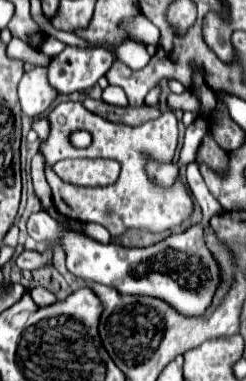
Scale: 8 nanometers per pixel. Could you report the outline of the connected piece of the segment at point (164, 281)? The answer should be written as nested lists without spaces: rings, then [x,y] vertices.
[[[191,162],[186,168],[186,182],[191,192],[195,192],[195,200],[203,208],[203,222],[191,226],[183,234],[169,234],[157,244],[145,246],[145,248],[125,248],[119,244],[101,244],[93,238],[89,238],[83,230],[77,230],[67,220],[57,220],[49,216],[45,210],[31,214],[27,220],[27,234],[35,242],[49,242],[53,246],[59,246],[65,252],[67,270],[75,274],[77,278],[83,278],[85,282],[93,280],[105,286],[111,286],[119,290],[121,294],[147,294],[163,298],[165,302],[171,302],[175,310],[181,314],[205,314],[207,306],[211,304],[213,292],[219,284],[219,268],[213,256],[209,254],[203,230],[209,224],[209,218],[215,214],[221,214],[223,208],[215,198],[209,194],[199,166]]]

